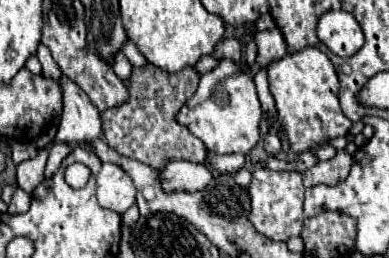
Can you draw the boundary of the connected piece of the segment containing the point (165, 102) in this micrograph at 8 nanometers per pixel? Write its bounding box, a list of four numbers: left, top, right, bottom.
[100,64,206,168]

